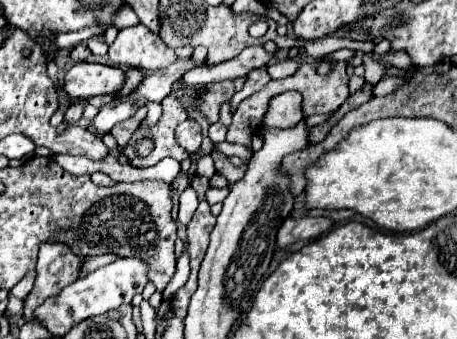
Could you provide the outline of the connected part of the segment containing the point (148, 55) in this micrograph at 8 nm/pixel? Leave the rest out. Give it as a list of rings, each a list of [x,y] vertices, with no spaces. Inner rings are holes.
[[[135,25],[121,29],[115,43],[109,47],[109,59],[113,65],[129,65],[145,71],[159,71],[177,61],[179,57],[191,57],[193,47],[171,49],[159,35],[145,29],[145,25]]]

